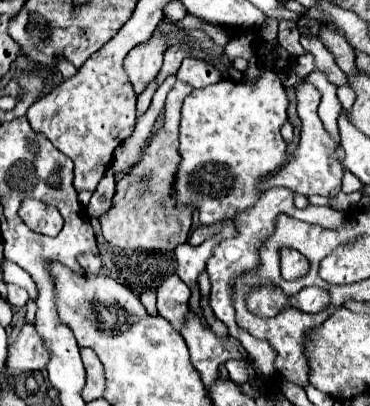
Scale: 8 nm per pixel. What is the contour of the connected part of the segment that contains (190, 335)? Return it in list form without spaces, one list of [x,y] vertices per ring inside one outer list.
[[[192,309],[188,311],[180,335],[184,337],[190,361],[198,369],[206,389],[218,375],[218,365],[226,363],[230,357],[246,357],[244,347],[234,337],[218,337],[210,325],[198,317]]]

